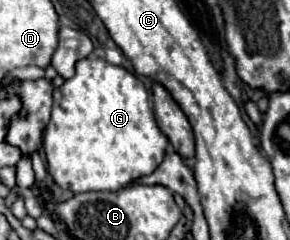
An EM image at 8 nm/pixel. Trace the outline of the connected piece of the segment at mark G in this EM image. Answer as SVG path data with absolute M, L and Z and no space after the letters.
M86 57L86 59L80 59L76 63L76 75L72 79L66 79L64 85L60 89L54 89L54 105L52 105L52 117L50 117L50 123L46 125L44 129L44 153L46 153L46 163L48 163L48 173L52 175L52 179L56 181L56 185L60 185L62 189L70 189L72 193L84 193L84 191L120 191L120 189L126 189L130 187L136 179L140 177L146 177L148 173L152 173L160 161L164 159L164 153L166 153L166 147L168 147L168 137L164 137L164 133L158 129L156 121L154 121L154 113L152 113L152 105L150 105L150 99L148 99L148 91L144 87L144 83L132 75L130 71L126 71L124 67L116 67L116 65L110 65L106 59L92 59L92 57Z

